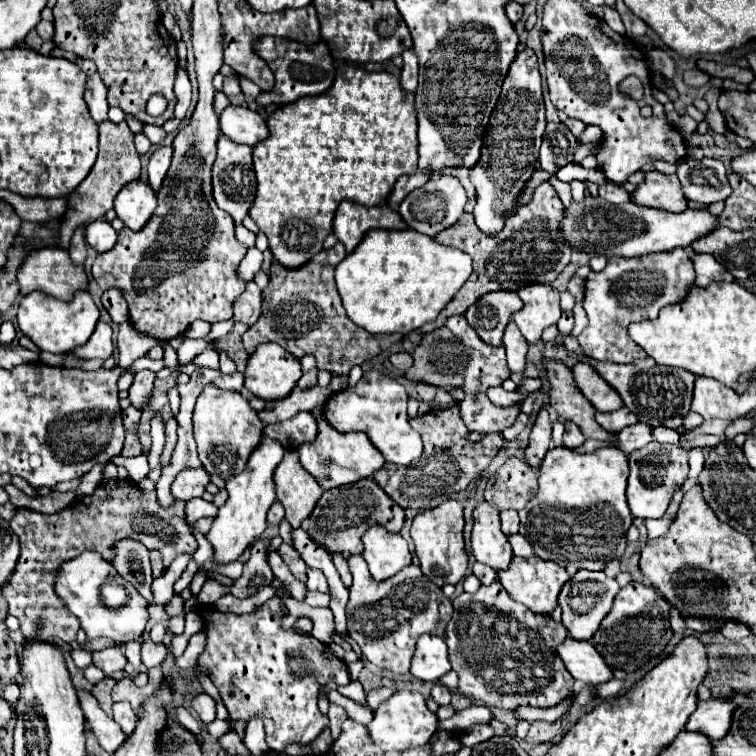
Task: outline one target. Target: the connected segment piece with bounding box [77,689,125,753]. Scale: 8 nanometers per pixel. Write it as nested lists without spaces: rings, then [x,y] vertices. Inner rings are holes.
[[[77,689],[77,697],[79,697],[81,709],[85,713],[85,721],[91,725],[91,733],[97,737],[99,745],[107,753],[115,753],[125,739],[119,725],[101,711],[101,707],[97,705],[97,699],[89,691]]]

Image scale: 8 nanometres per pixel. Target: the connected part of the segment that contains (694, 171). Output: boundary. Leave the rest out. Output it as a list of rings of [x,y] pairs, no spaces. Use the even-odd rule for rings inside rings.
[[[683,159],[677,163],[677,177],[691,201],[711,205],[729,197],[727,171],[719,159]]]

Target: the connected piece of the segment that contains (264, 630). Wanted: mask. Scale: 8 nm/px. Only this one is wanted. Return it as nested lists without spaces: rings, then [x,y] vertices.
[[[271,597],[263,607],[251,615],[223,613],[211,605],[199,605],[197,613],[205,625],[205,651],[197,659],[197,667],[205,667],[213,685],[219,689],[223,705],[229,711],[229,725],[235,721],[249,721],[253,717],[263,719],[267,745],[271,751],[281,753],[289,743],[309,743],[313,741],[327,725],[329,719],[317,707],[319,687],[335,681],[337,685],[347,685],[351,681],[347,665],[335,657],[329,645],[317,641],[313,635],[299,633],[295,629],[283,629],[281,621],[285,617],[285,609],[279,597]]]

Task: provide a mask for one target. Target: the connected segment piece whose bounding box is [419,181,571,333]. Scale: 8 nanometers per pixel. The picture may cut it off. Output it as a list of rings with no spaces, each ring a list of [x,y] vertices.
[[[543,181],[535,191],[527,205],[517,205],[515,211],[503,213],[503,229],[495,235],[483,233],[475,225],[473,213],[465,213],[453,229],[445,229],[435,237],[437,243],[461,249],[473,257],[473,275],[465,281],[465,285],[457,291],[453,301],[439,313],[435,323],[423,325],[419,331],[431,333],[445,325],[445,319],[451,315],[461,315],[471,307],[481,295],[489,291],[517,291],[521,283],[551,283],[557,275],[569,265],[571,245],[561,237],[561,219],[563,219],[563,203],[549,181]]]

